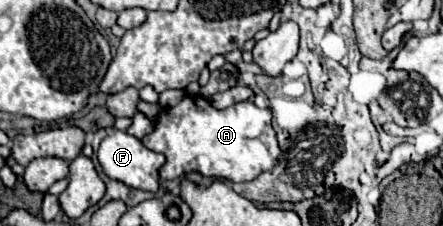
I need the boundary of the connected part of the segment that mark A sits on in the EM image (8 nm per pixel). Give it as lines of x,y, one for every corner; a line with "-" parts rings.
184,96
180,104
174,108
166,108
160,112
160,116
154,122
154,132
142,138
142,144
154,152
160,152
166,156
166,164
160,168
162,180
174,180
182,174
196,170
202,176
210,178
224,178
232,182
248,182
254,180
258,174
272,170
278,164
280,148
276,142
276,132
272,128
272,112
268,108
258,108
254,102
238,102
230,108
216,110
206,98
202,96

